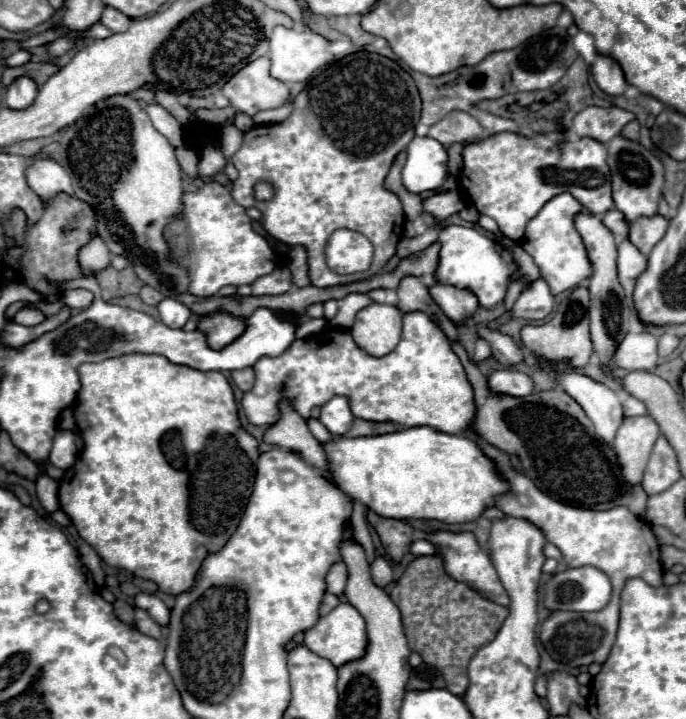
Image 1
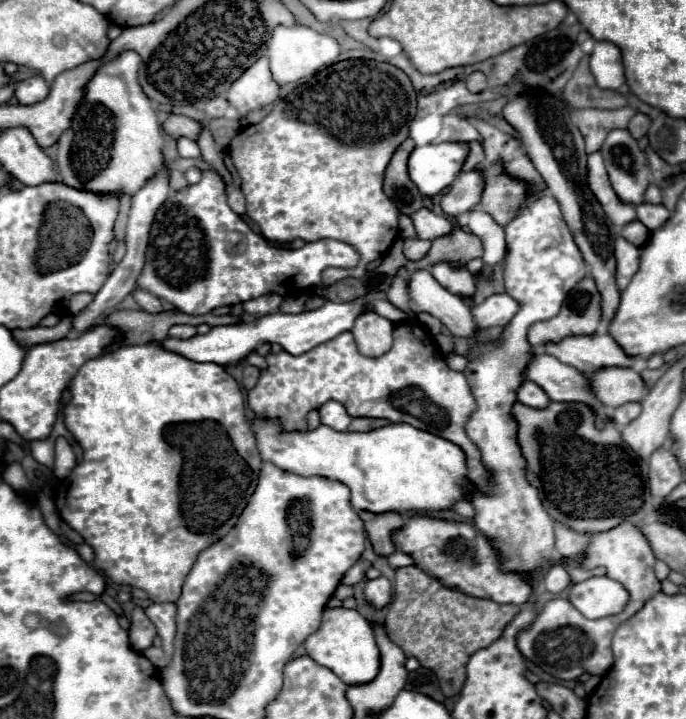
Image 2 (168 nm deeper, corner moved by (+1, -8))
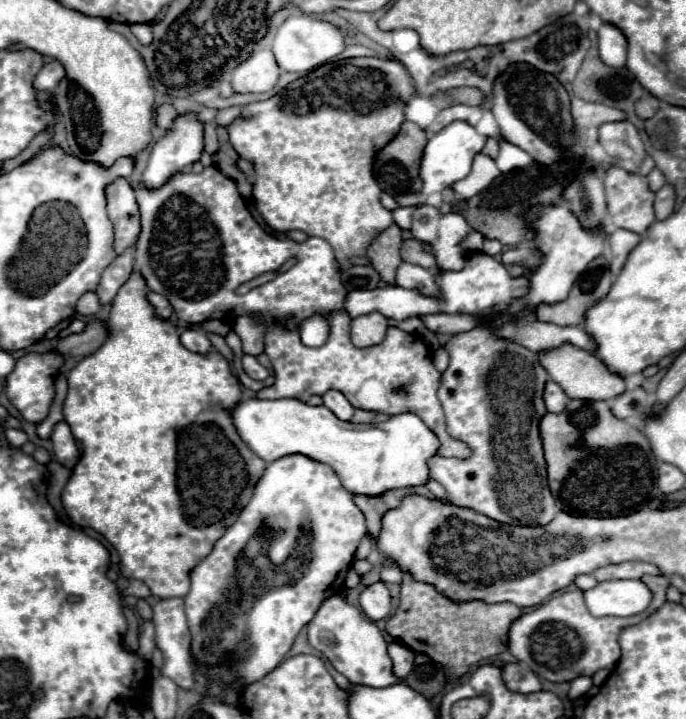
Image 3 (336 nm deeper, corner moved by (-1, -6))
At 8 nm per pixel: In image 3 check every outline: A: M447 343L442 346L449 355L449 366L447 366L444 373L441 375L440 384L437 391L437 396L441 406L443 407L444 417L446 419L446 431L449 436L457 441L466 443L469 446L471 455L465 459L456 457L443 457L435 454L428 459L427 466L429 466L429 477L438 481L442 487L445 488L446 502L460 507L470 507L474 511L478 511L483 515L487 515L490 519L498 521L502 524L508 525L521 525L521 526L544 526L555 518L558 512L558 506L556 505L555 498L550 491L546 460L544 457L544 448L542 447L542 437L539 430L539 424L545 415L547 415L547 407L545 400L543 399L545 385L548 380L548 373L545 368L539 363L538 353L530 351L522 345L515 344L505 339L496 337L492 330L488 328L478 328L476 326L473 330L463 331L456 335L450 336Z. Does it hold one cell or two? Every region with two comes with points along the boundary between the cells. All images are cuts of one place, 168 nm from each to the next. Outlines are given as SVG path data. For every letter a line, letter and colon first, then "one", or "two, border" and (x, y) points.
A: one

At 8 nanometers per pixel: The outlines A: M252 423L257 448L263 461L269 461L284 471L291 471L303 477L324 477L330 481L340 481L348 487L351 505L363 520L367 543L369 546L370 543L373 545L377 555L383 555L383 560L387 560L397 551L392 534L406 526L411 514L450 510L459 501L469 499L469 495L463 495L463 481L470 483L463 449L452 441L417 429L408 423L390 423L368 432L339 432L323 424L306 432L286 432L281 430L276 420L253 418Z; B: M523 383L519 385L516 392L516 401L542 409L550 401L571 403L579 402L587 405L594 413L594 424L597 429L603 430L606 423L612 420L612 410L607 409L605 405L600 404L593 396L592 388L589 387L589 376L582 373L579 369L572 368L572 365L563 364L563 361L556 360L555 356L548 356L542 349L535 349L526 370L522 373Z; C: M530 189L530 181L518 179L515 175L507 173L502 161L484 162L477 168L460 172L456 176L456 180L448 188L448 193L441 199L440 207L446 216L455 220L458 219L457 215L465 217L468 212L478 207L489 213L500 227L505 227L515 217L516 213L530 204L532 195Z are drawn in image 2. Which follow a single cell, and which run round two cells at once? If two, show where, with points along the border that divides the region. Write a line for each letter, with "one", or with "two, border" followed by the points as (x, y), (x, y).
A: two, border (358, 512), (360, 510), (367, 510), (375, 513), (390, 511), (411, 513)
B: two, border (524, 380), (534, 382), (550, 400)
C: two, border (475, 169), (482, 176), (482, 189), (477, 206)

